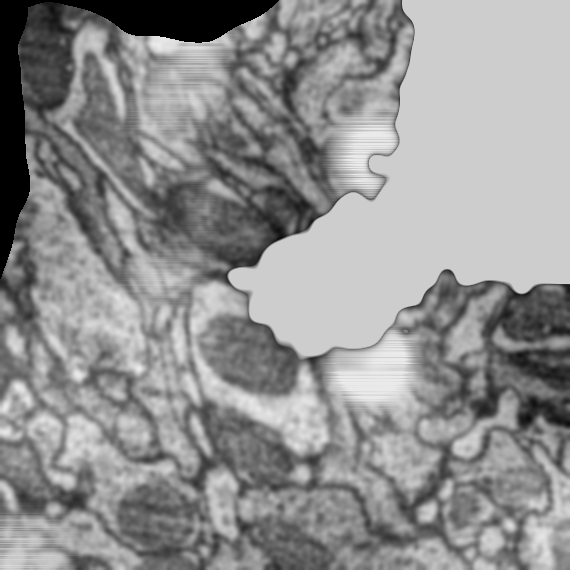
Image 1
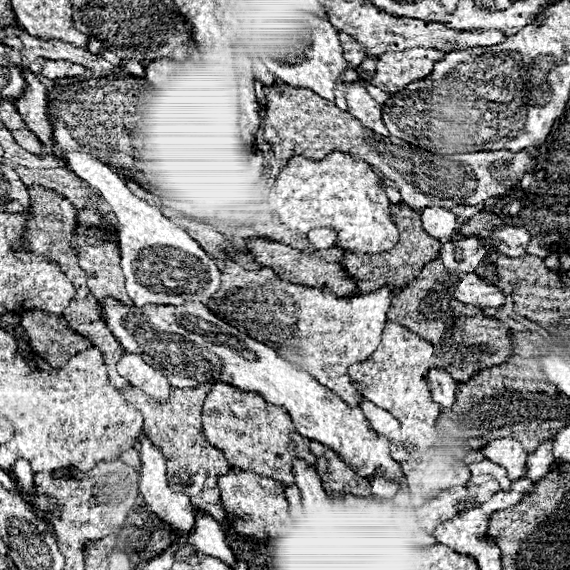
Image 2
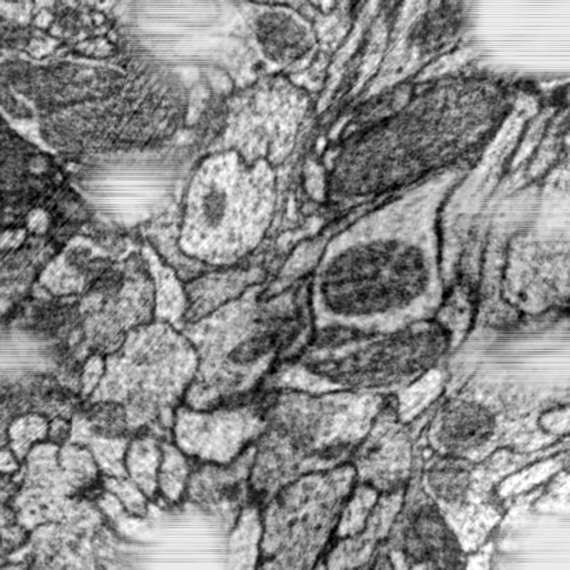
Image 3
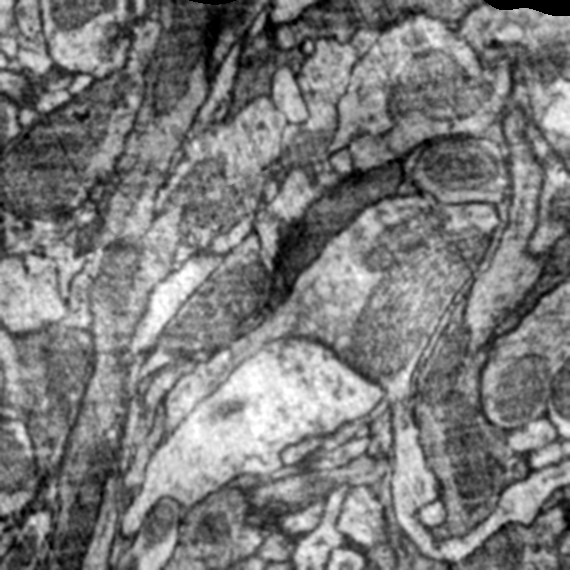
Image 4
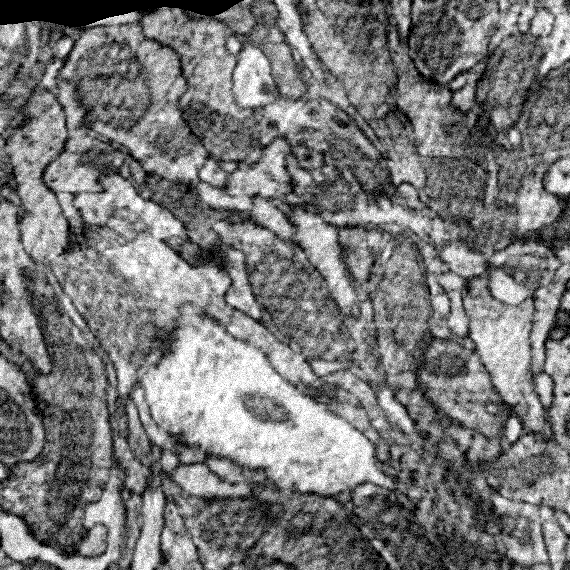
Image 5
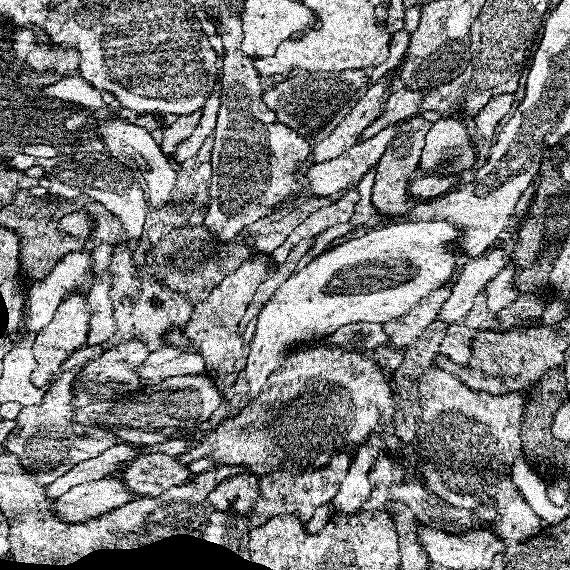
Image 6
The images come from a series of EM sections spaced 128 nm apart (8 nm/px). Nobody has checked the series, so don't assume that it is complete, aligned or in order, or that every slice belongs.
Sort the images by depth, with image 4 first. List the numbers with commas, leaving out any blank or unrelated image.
4, 5, 6, 1, 3, 2

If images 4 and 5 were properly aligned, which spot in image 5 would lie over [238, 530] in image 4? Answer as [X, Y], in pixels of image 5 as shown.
[262, 540]

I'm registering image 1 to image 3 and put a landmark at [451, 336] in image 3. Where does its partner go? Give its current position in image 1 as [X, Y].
[184, 408]

